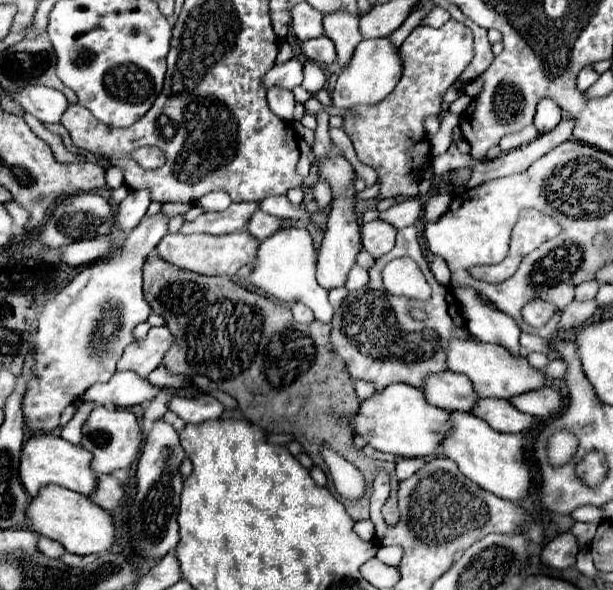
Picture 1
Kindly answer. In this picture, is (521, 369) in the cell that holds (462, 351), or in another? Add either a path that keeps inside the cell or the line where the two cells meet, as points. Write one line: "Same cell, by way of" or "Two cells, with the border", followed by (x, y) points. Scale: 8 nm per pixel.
Same cell, by way of (490, 366)

